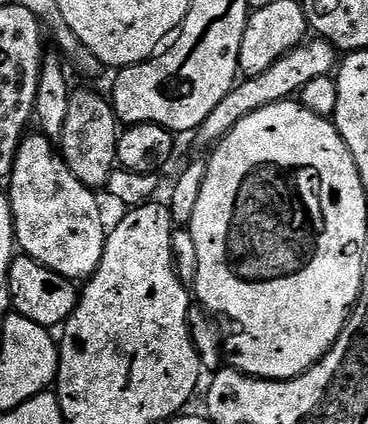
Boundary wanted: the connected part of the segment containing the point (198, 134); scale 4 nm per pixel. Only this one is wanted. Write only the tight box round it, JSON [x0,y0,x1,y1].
[194,39,338,146]

